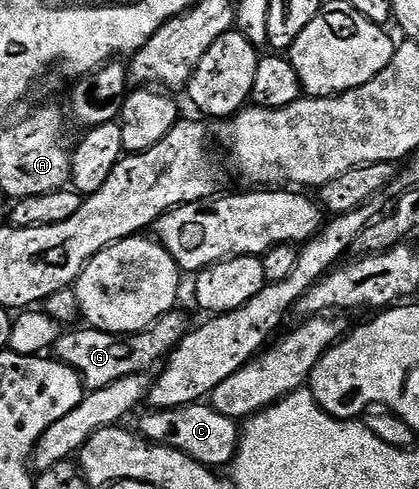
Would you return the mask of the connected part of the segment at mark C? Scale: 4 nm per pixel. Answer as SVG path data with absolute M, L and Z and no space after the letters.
M206 402L190 403L177 409L154 409L146 412L148 415L137 426L138 434L148 439L151 443L160 443L172 447L174 451L185 453L193 457L193 461L204 463L212 469L226 468L239 452L239 437L241 427L236 420L217 413Z

